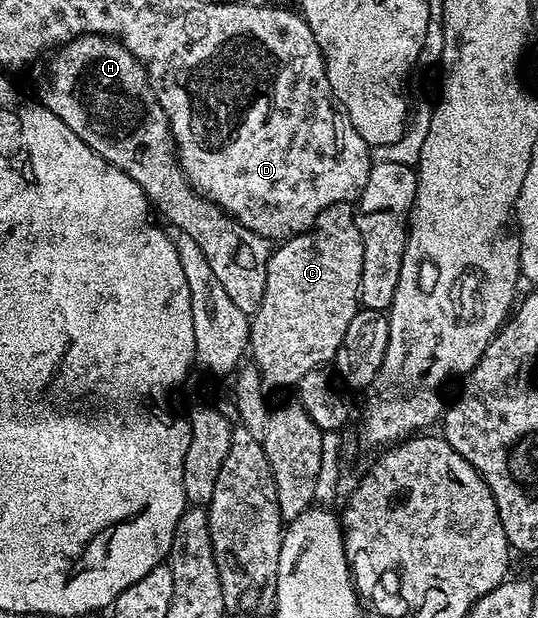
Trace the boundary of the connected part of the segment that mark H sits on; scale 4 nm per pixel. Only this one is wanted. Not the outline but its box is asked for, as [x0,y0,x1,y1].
[34,35,273,317]

